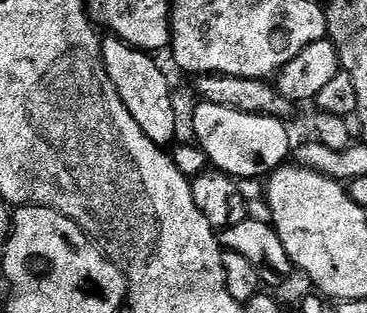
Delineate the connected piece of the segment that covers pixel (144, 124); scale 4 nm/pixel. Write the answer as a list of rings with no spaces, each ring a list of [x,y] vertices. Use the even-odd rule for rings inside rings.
[[[112,34],[106,35],[101,42],[103,64],[111,82],[115,82],[115,90],[119,90],[119,98],[123,98],[123,106],[139,122],[139,130],[151,138],[151,142],[162,146],[177,136],[177,108],[173,105],[173,92],[169,89],[169,80],[165,72],[156,64],[154,57],[141,48],[132,48],[127,42]]]

